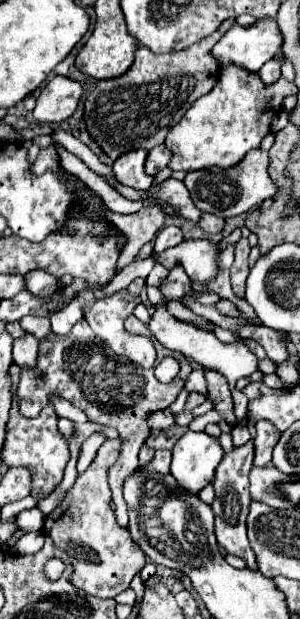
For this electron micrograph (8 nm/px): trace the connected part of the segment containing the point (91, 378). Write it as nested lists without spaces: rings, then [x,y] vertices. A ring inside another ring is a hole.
[[[81,319],[67,335],[57,335],[49,333],[45,339],[39,341],[39,357],[35,369],[25,367],[19,373],[19,385],[17,385],[17,401],[19,409],[25,417],[35,417],[41,413],[41,409],[49,403],[51,395],[57,395],[61,399],[67,399],[71,405],[83,409],[89,417],[89,421],[103,423],[109,427],[115,427],[119,431],[119,437],[125,439],[125,445],[121,449],[121,457],[117,463],[109,469],[109,487],[113,491],[113,503],[115,503],[115,517],[121,527],[127,527],[129,517],[127,517],[127,505],[121,493],[121,485],[125,479],[129,479],[133,473],[139,471],[139,447],[145,443],[149,437],[149,427],[145,423],[145,417],[153,411],[169,407],[179,391],[185,385],[185,379],[193,371],[189,361],[181,353],[173,353],[167,347],[163,347],[159,341],[155,341],[157,347],[157,359],[165,357],[175,357],[181,365],[181,371],[177,373],[175,381],[161,383],[153,369],[121,369],[121,361],[117,361],[117,355],[95,337],[95,333],[89,329],[89,323]],[[45,373],[47,379],[39,383],[37,375]]]

